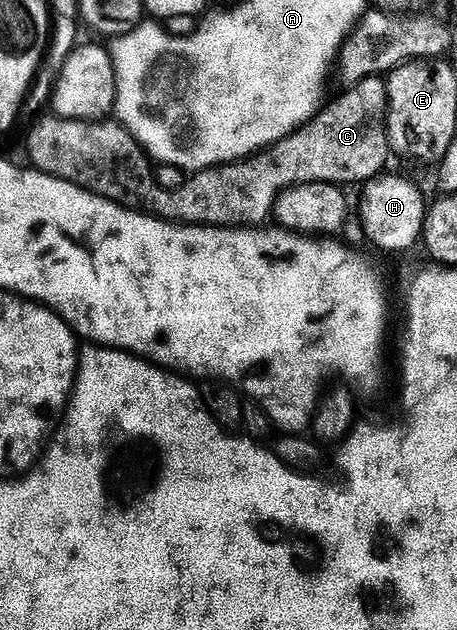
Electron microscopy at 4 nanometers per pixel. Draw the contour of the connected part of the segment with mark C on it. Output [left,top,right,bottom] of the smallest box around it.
[28,75,390,227]

